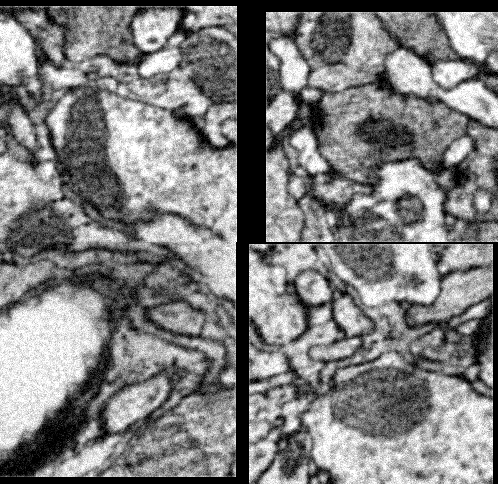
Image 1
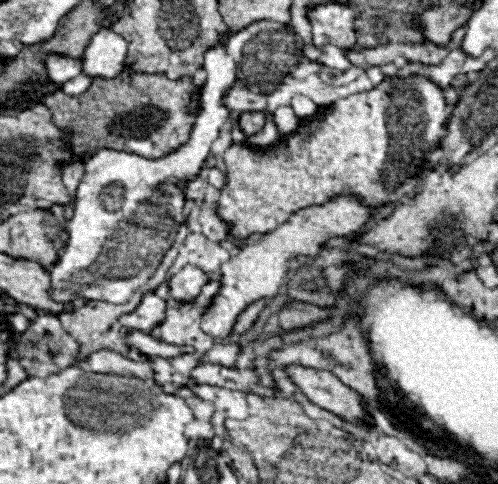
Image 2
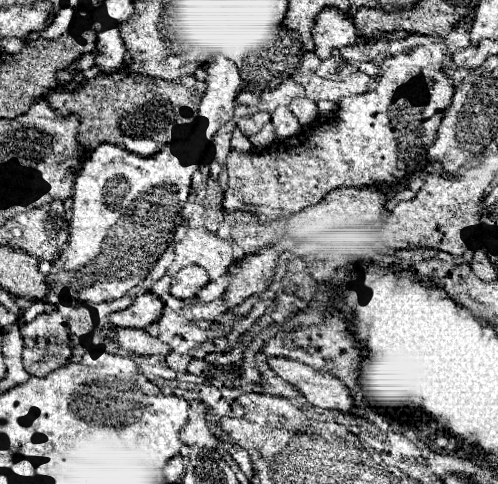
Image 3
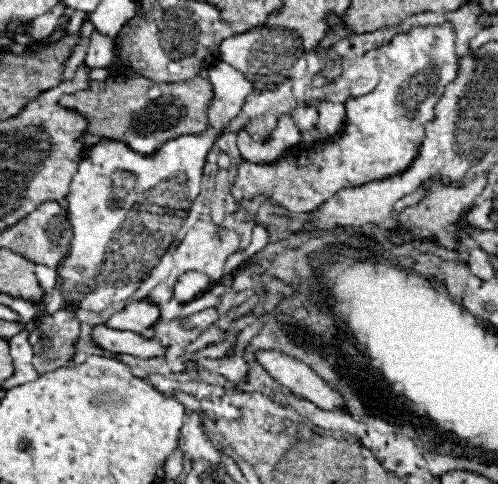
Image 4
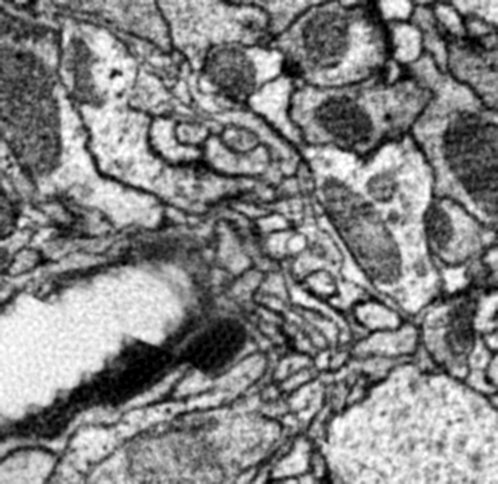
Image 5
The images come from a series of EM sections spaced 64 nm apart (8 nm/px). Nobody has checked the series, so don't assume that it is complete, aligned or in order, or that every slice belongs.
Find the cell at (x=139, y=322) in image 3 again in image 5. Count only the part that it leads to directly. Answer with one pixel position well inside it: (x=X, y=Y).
(x=373, y=316)

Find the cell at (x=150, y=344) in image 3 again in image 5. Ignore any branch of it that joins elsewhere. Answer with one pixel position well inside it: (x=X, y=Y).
(x=404, y=341)

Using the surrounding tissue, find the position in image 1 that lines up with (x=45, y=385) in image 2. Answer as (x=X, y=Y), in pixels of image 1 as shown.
(x=443, y=383)

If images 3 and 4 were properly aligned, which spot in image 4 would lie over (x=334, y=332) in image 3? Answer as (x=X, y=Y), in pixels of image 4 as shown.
(x=332, y=328)

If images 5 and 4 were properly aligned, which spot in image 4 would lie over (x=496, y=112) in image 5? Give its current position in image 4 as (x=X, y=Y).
(x=6, y=115)

